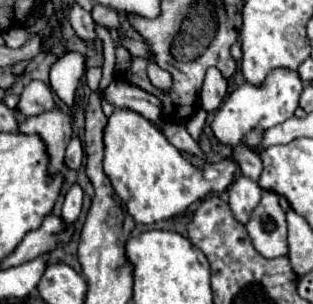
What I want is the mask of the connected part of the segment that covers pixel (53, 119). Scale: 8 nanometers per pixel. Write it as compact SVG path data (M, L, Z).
M54 107L34 117L18 115L18 131L38 133L46 143L50 155L50 171L56 173L64 167L64 151L72 139L72 119L66 111Z

